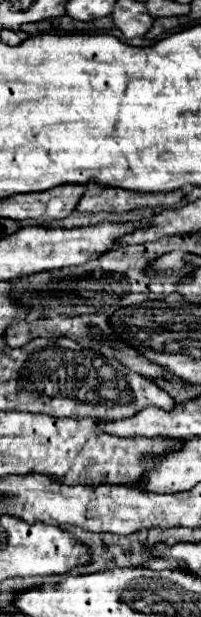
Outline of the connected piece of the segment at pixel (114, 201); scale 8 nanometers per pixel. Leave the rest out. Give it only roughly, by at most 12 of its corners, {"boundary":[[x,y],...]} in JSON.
{"boundary":[[88,183],[78,211],[174,207],[184,193],[138,193]]}

